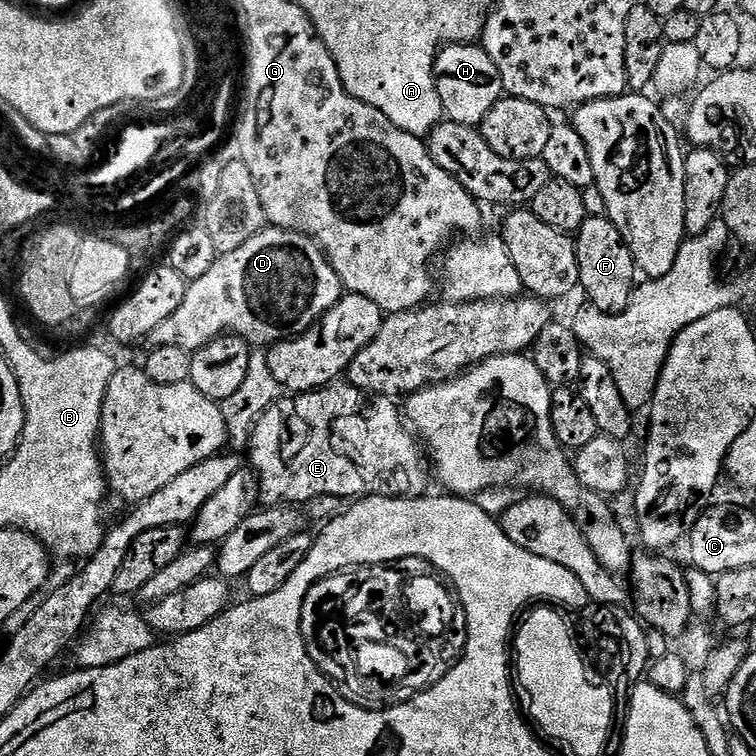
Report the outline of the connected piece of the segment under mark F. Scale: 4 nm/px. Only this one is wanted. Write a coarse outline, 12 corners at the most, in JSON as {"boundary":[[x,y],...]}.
{"boundary":[[589,217],[576,236],[579,287],[621,313],[638,274],[621,232]]}

